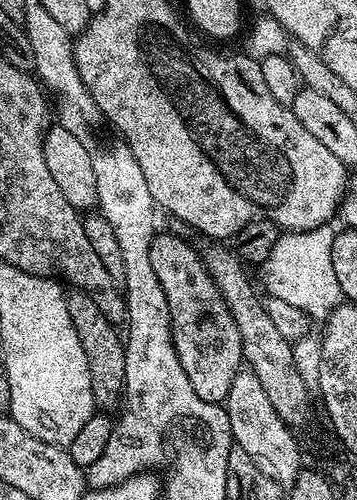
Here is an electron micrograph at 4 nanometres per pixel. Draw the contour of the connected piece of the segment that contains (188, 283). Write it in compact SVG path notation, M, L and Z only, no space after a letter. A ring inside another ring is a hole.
M157 232L150 243L150 263L155 282L164 291L168 303L170 321L170 340L176 348L176 357L180 361L182 371L186 371L186 379L190 379L190 387L198 394L198 399L209 401L215 405L227 402L230 383L234 383L234 375L241 372L244 352L242 339L238 335L238 327L234 327L234 315L226 307L226 299L218 291L214 279L204 265L203 256L195 253L186 242L172 233Z

